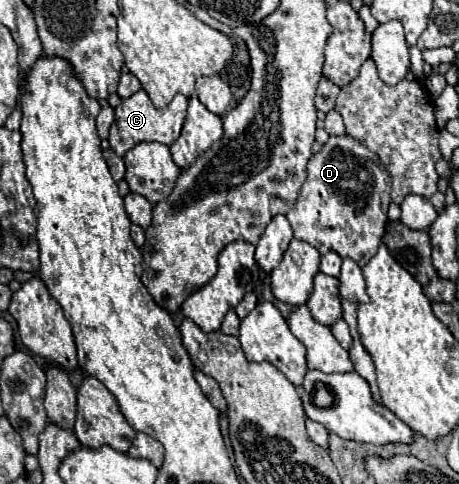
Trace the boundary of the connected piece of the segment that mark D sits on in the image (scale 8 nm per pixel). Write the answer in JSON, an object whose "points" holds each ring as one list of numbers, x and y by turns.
{"points":[[344,134,330,136,322,150,308,160,308,178,286,218,292,224,294,238,308,242,320,254,334,250,364,268,378,252,388,222,388,204,390,180,380,158]]}

